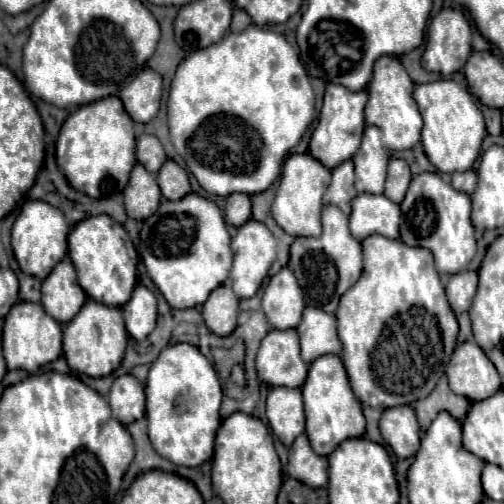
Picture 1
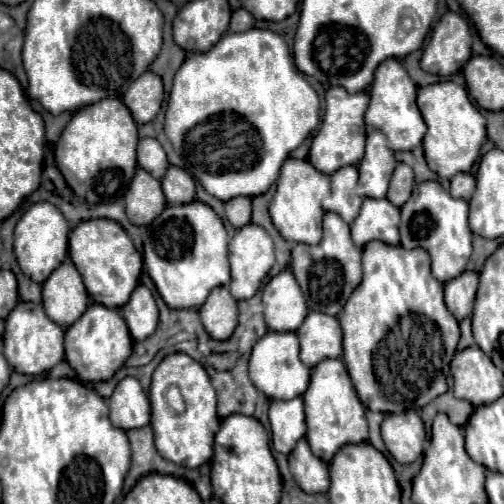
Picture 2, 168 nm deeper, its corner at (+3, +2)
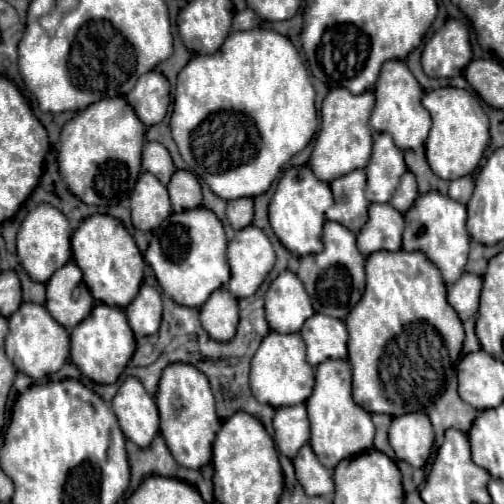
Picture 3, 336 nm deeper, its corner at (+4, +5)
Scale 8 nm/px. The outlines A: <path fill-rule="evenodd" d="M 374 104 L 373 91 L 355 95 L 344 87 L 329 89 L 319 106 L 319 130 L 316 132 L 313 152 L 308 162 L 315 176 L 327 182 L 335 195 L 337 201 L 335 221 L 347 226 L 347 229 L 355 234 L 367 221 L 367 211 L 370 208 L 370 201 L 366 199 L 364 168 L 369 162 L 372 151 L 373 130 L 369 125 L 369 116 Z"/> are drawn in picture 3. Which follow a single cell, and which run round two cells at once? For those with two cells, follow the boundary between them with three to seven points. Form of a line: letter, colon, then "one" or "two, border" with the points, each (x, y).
A: two, border (363, 169), (351, 169), (335, 177), (328, 184)

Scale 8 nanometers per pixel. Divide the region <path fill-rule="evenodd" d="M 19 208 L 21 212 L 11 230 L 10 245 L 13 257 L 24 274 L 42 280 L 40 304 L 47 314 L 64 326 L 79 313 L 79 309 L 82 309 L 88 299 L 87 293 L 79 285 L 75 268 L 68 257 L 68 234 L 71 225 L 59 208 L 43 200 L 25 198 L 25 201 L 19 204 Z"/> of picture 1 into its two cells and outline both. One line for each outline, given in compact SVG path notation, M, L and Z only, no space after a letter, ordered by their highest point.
M25 198L25 201L19 204L19 208L21 212L11 230L10 245L13 257L24 274L44 280L51 273L52 267L68 255L68 234L70 234L71 225L59 208L43 200Z
M68 255L56 263L51 273L42 280L40 292L43 309L62 326L79 313L88 299Z

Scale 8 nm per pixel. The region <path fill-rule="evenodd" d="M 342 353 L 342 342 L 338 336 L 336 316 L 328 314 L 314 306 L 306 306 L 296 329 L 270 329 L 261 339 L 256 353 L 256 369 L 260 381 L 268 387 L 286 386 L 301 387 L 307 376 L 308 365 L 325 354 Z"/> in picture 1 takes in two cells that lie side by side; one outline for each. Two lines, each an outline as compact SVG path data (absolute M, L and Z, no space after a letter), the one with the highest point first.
M306 306L296 331L300 340L301 357L307 365L319 356L342 353L334 314Z
M296 329L268 330L258 346L256 369L260 381L268 387L303 386L308 365L301 357Z

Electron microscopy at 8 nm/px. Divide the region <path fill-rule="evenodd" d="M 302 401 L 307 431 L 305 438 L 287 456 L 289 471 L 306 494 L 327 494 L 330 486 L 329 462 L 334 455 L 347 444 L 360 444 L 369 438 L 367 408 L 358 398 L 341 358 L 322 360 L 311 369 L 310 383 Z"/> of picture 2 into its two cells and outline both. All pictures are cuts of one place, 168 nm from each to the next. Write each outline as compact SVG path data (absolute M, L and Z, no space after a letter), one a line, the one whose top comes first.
M343 359L322 360L311 369L310 383L302 401L307 425L305 439L314 455L323 462L332 461L340 448L347 444L367 442L369 438L367 408L361 403L356 389L353 388Z
M305 438L288 456L293 480L306 494L327 494L330 486L329 463L317 458Z

